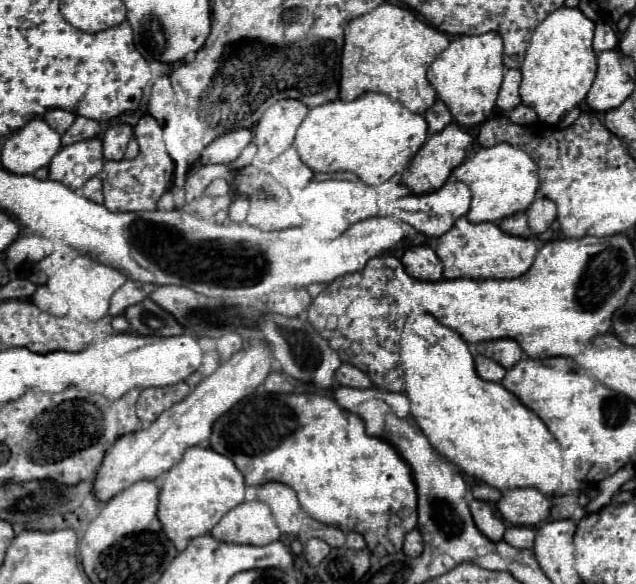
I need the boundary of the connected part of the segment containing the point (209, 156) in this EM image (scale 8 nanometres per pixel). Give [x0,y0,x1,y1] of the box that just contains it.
[200,129,252,163]

